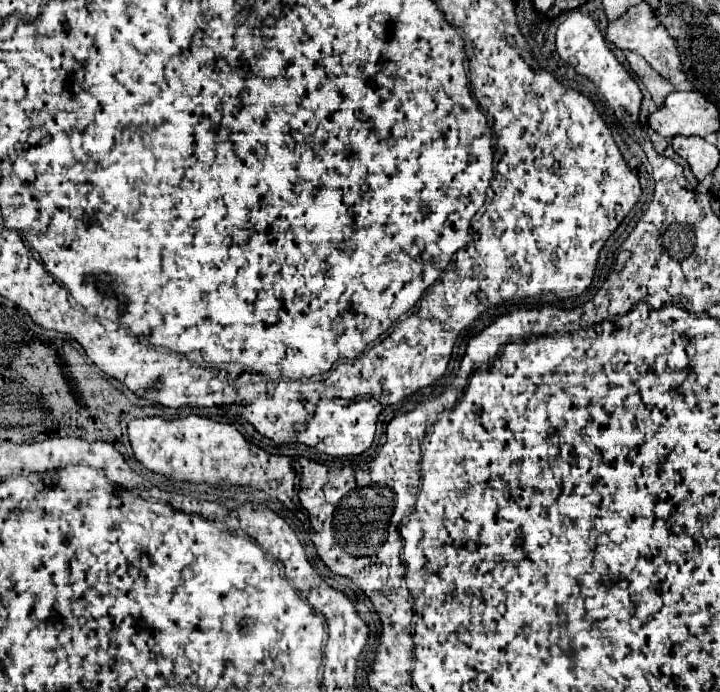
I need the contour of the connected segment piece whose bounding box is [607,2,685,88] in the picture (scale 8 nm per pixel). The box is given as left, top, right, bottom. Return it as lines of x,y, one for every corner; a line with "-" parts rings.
643,2
643,4
637,4
635,8
629,8
623,16
619,16
619,20
609,20
609,26
607,26
607,40
611,44
615,44
617,48
621,50
631,50
631,52
637,52
641,54
651,66
655,72
659,72
669,84
673,84
675,88
679,84
685,82
685,72
683,72
683,66
681,66
681,60
679,60
679,54
675,50
675,40
667,34
667,30
655,20
651,8

